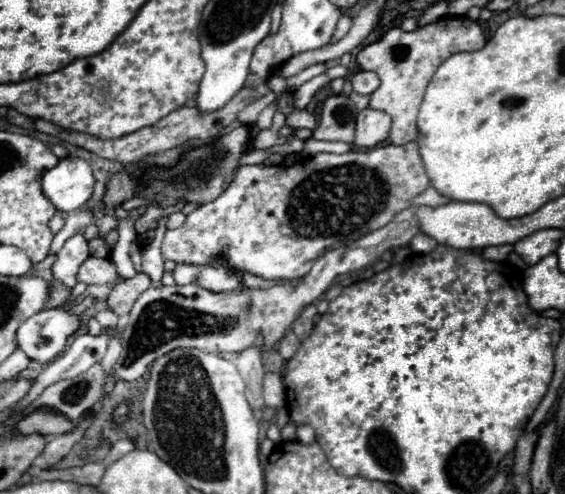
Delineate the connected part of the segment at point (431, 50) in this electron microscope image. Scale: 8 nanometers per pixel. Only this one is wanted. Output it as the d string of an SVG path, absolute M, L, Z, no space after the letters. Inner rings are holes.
M444 17L438 23L432 23L428 27L410 33L394 25L386 29L378 41L358 51L356 55L358 67L364 71L374 71L380 77L380 87L370 95L370 107L386 111L392 117L392 129L390 129L392 145L404 145L418 139L418 127L416 127L418 109L426 85L432 79L434 71L442 65L442 61L460 51L478 51L484 45L486 37L476 21L468 17Z

